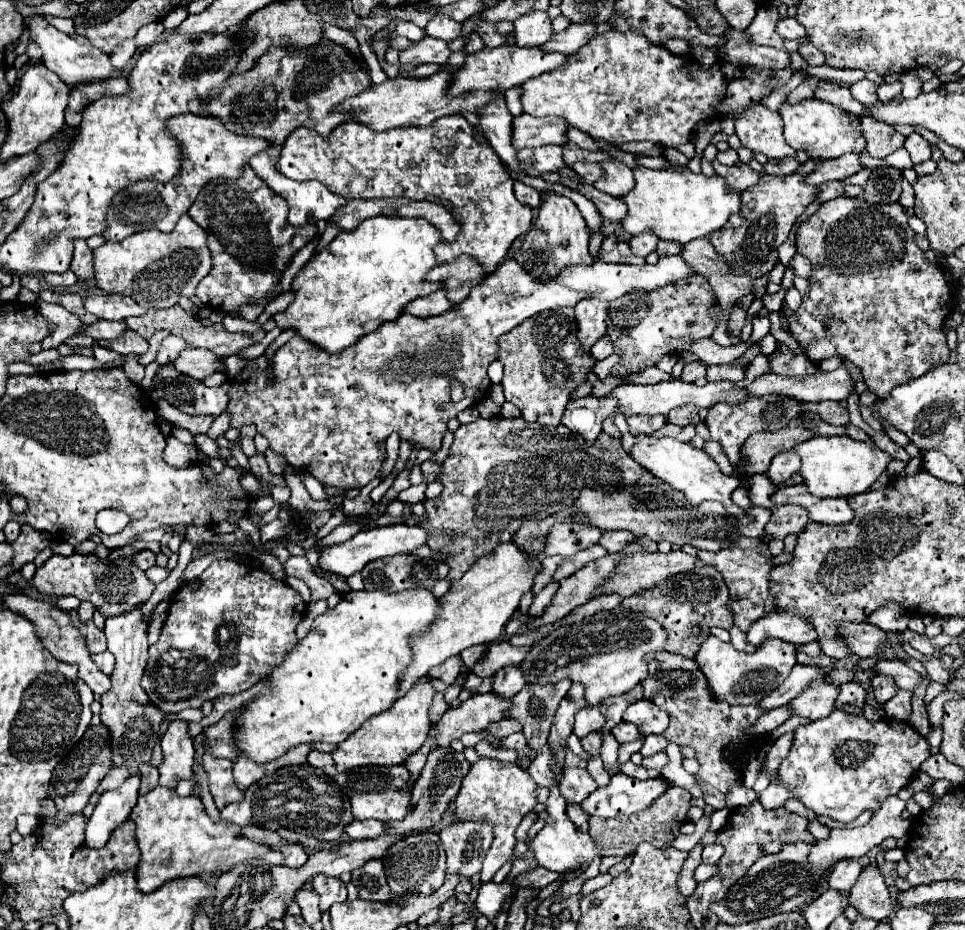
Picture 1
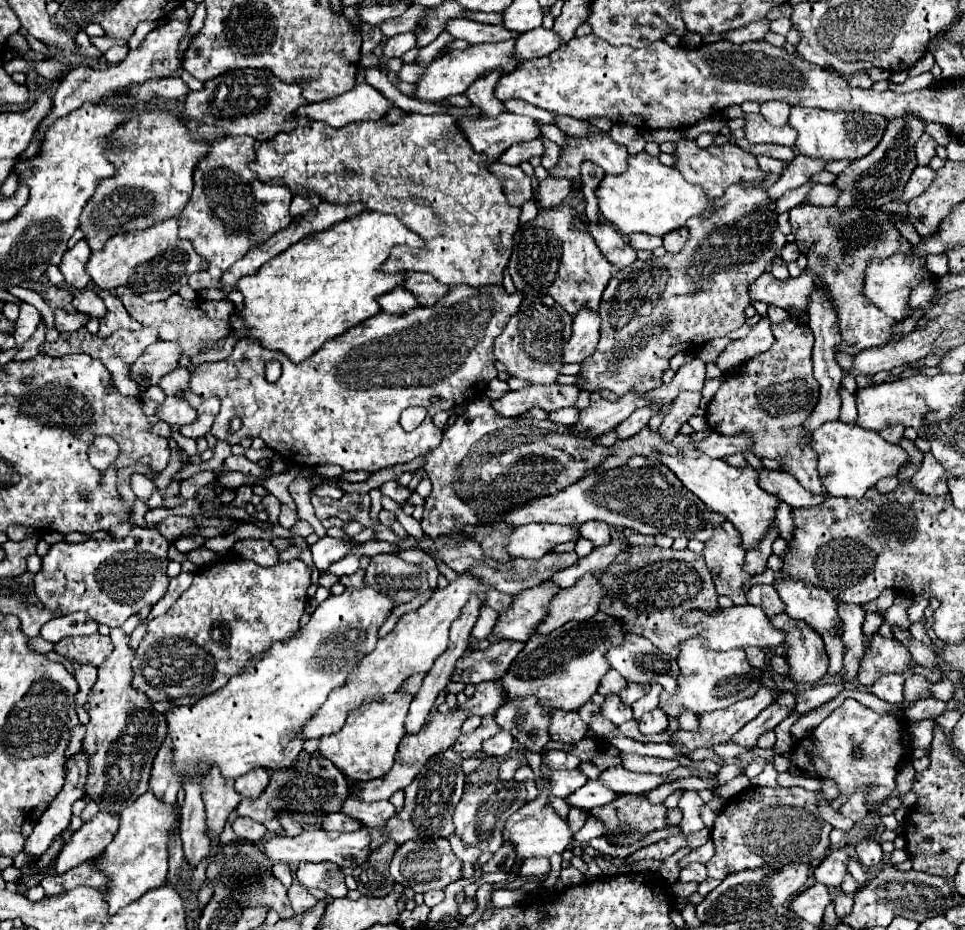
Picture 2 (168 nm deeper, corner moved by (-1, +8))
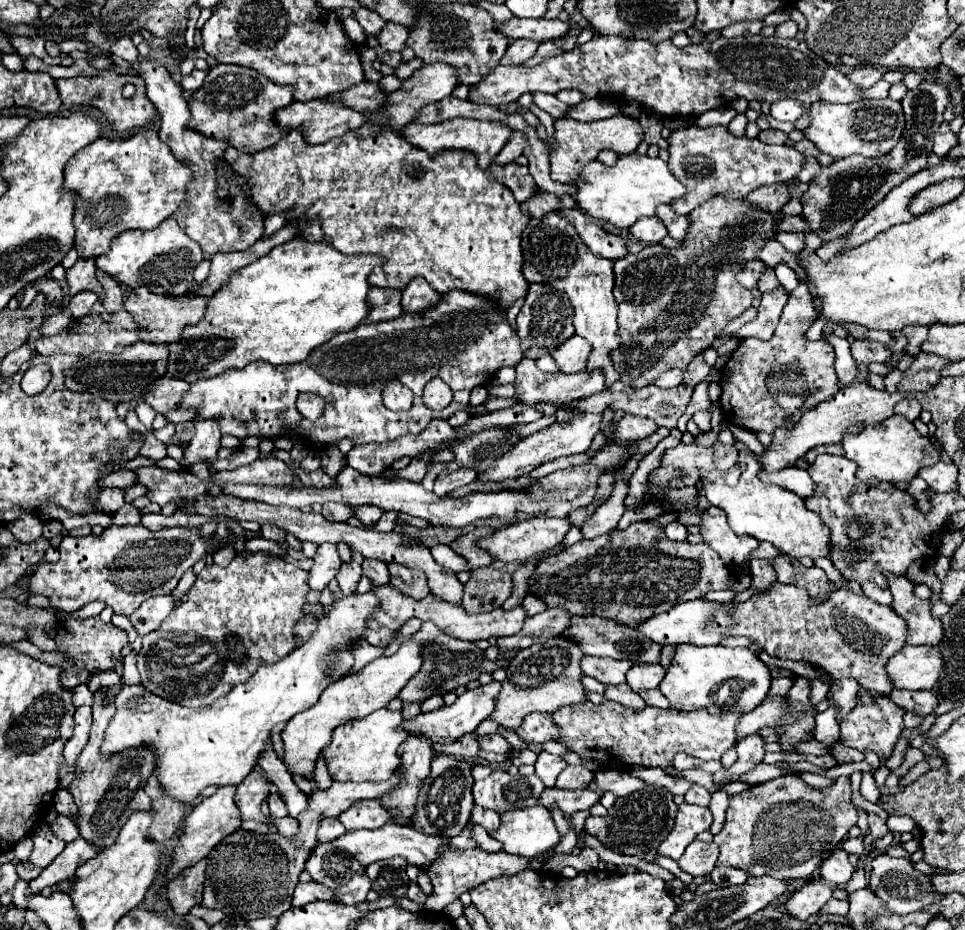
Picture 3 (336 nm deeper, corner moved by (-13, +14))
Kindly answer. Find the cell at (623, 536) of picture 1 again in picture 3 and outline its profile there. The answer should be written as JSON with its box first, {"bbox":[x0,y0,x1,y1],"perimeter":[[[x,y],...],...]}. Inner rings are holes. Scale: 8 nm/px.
{"bbox":[582,480,628,538],"perimeter":[[[616,480],[612,496],[592,514],[592,518],[582,526],[584,538],[594,538],[598,534],[606,534],[616,528],[618,520],[624,514],[624,496],[628,494],[628,484]]]}

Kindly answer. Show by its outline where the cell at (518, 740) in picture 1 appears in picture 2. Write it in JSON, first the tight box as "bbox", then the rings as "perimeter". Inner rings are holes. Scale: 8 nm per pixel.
{"bbox":[482,732,512,758],"perimeter":[[[498,732],[496,736],[488,738],[484,744],[482,744],[482,750],[488,754],[488,756],[496,756],[496,758],[502,758],[506,756],[510,750],[512,750],[512,734],[508,732]]]}

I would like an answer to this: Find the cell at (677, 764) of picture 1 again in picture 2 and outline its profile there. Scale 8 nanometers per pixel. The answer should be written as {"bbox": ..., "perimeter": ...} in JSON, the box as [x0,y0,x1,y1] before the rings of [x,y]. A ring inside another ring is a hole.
{"bbox":[660,638,760,730],"perimeter":[[[688,638],[680,644],[680,656],[676,658],[680,666],[678,674],[678,690],[676,694],[662,692],[660,694],[660,708],[666,712],[669,725],[668,730],[678,730],[678,716],[686,710],[702,714],[702,712],[714,712],[720,708],[728,708],[730,704],[752,698],[760,688],[760,670],[752,668],[746,660],[744,650],[730,650],[730,652],[716,652],[708,650],[700,638]]]}

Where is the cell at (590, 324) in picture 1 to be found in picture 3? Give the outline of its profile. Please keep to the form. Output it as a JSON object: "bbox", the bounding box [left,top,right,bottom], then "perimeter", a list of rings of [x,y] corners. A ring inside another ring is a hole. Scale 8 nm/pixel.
{"bbox":[552,336,592,374],"perimeter":[[[572,336],[570,340],[566,340],[560,348],[556,348],[552,352],[552,358],[556,360],[558,368],[566,374],[572,372],[582,372],[586,370],[588,364],[588,352],[592,346],[588,344],[588,340],[584,340],[582,336]]]}

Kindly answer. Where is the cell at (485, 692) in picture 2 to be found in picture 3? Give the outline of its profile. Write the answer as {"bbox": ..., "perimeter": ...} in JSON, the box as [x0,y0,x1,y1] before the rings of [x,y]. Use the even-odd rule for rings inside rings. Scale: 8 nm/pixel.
{"bbox":[402,680,500,742],"perimeter":[[[492,680],[486,686],[478,686],[476,690],[466,690],[452,706],[444,706],[440,710],[418,714],[414,720],[406,720],[402,726],[408,734],[426,734],[432,742],[452,742],[458,740],[462,734],[474,732],[476,726],[492,714],[492,708],[496,708],[496,696],[500,692],[500,682]]]}

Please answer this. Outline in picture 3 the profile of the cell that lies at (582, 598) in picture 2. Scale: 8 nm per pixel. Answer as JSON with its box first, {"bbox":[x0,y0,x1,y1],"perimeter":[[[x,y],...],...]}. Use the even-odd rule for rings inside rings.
{"bbox":[498,608,572,650],"perimeter":[[[546,608],[544,612],[526,620],[524,628],[506,638],[498,638],[498,648],[512,650],[512,648],[528,648],[532,644],[544,644],[550,638],[556,638],[568,628],[572,616],[564,612],[564,608]]]}

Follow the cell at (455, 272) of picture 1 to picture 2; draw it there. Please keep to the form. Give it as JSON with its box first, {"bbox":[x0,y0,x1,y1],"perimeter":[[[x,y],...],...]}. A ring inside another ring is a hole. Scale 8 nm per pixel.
{"bbox":[404,272,448,306],"perimeter":[[[414,272],[404,274],[404,288],[416,296],[420,306],[436,304],[448,292],[448,286],[436,282],[430,274],[414,274]]]}

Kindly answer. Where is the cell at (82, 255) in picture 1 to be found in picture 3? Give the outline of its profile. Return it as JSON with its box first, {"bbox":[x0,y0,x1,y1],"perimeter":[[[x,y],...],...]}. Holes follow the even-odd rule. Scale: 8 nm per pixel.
{"bbox":[68,258,104,300],"perimeter":[[[80,258],[68,272],[68,294],[76,294],[76,292],[96,292],[98,298],[102,300],[104,290],[100,288],[100,282],[96,280],[96,266],[94,266],[94,258]]]}

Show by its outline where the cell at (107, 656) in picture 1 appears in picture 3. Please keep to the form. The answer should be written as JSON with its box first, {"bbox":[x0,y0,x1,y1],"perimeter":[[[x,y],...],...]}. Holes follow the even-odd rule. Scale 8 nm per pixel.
{"bbox":[42,616,128,688],"perimeter":[[[98,616],[94,618],[86,618],[86,620],[66,620],[66,622],[58,622],[56,624],[58,636],[56,636],[56,644],[58,650],[56,652],[44,652],[42,654],[42,662],[46,664],[58,664],[64,668],[60,682],[64,688],[74,688],[82,682],[88,682],[90,676],[98,670],[110,670],[114,668],[114,664],[120,658],[120,650],[128,644],[128,636],[122,628],[114,626],[114,624],[104,624]],[[64,658],[72,658],[74,664],[70,666],[68,662],[64,662]]]}

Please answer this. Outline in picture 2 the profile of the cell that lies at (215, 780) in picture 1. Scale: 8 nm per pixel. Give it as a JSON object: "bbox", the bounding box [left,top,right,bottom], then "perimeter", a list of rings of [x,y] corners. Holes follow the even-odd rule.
{"bbox":[202,770,240,838],"perimeter":[[[220,770],[208,772],[202,782],[202,800],[206,808],[206,832],[210,838],[218,838],[228,816],[240,802],[240,794],[234,790],[234,780],[220,778]]]}

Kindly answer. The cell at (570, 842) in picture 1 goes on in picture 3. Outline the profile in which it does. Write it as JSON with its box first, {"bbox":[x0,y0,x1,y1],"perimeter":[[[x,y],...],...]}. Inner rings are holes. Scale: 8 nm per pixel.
{"bbox":[494,806,562,858],"perimeter":[[[532,806],[502,814],[502,822],[494,838],[502,842],[504,852],[524,858],[534,858],[538,854],[550,852],[562,840],[552,814],[544,806]]]}

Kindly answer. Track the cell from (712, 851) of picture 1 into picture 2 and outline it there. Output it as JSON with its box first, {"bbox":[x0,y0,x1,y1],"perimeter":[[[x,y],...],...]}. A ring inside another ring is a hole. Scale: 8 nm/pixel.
{"bbox":[678,842,714,868],"perimeter":[[[708,842],[708,844],[704,844],[704,846],[700,846],[700,848],[692,850],[688,856],[684,856],[684,858],[678,862],[678,866],[680,866],[680,868],[686,868],[686,866],[688,866],[688,864],[692,864],[692,862],[706,864],[712,856],[714,856],[714,844],[712,844],[712,842]]]}

